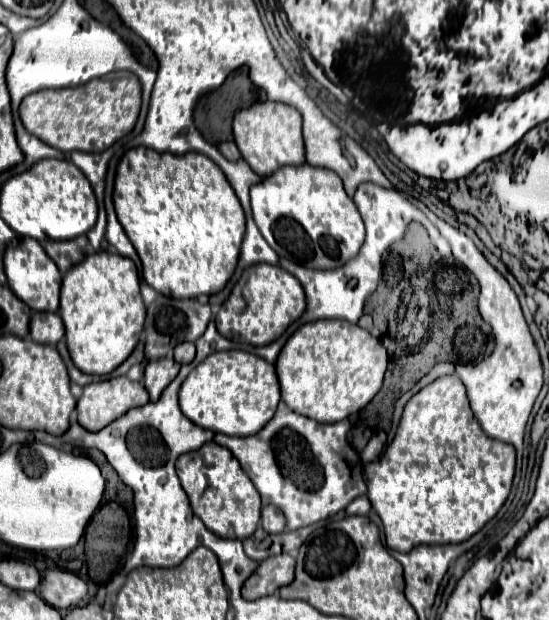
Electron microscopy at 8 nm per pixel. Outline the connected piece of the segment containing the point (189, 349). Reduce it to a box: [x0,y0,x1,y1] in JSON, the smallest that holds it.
[173,342,195,364]

